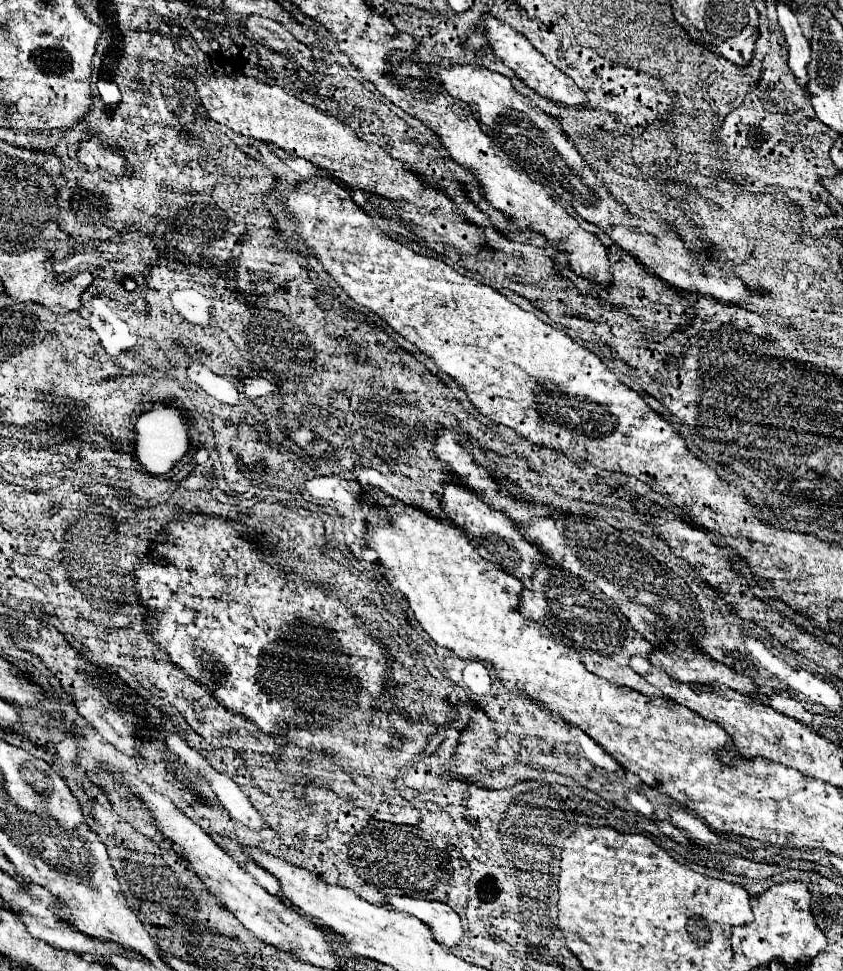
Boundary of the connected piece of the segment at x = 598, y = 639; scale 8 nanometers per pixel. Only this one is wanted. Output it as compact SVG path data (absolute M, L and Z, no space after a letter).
M547 559L547 563L539 563L535 569L533 589L523 589L521 613L527 619L545 625L561 643L575 649L591 673L617 685L641 689L643 695L663 697L657 687L651 687L629 667L631 655L649 657L655 647L641 639L641 635L633 631L629 619L621 613L621 609L603 591L597 591L597 587L589 581L571 575L569 571L557 567L555 563L551 563L551 559Z

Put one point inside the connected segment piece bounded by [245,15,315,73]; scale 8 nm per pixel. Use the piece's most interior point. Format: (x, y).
(260, 29)

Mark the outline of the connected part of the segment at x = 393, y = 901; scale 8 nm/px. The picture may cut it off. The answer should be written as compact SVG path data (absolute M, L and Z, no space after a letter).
M389 897L387 903L397 911L405 911L421 919L433 931L433 939L445 947L455 947L463 937L459 915L445 903L409 897Z

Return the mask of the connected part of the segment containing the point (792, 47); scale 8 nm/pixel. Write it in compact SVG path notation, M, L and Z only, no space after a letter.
M781 1L777 5L777 13L779 13L779 25L781 25L787 45L789 45L787 65L791 69L795 81L805 89L807 87L807 65L811 61L811 47L801 33L801 27L797 23L793 9L785 1Z

